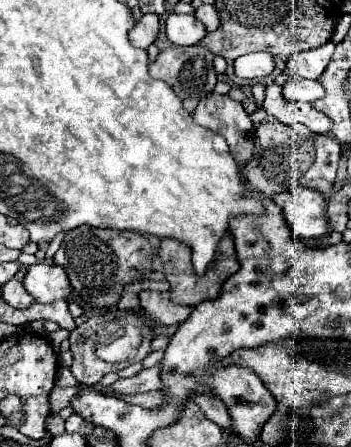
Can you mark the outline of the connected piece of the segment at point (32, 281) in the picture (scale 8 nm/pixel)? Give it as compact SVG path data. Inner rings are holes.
M37 262L27 266L23 286L37 302L53 302L71 294L65 270L49 262Z

